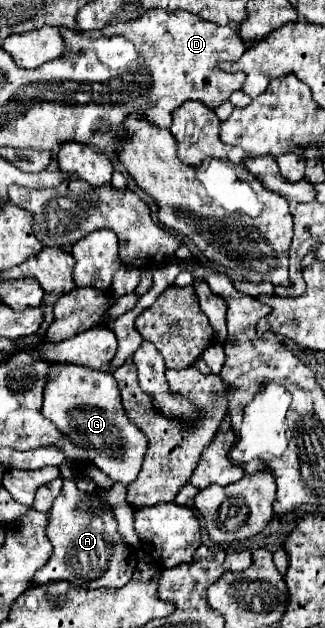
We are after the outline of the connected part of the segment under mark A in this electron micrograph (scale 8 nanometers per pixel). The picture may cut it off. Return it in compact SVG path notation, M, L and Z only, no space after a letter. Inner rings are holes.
M64 480L62 492L50 510L48 538L54 546L54 554L50 556L46 566L36 572L34 584L50 580L70 580L88 590L104 586L122 588L136 570L136 552L120 536L114 514L106 512L98 504L98 498L80 492L76 488L76 480ZM88 500L92 502L94 510L78 510L78 504Z

